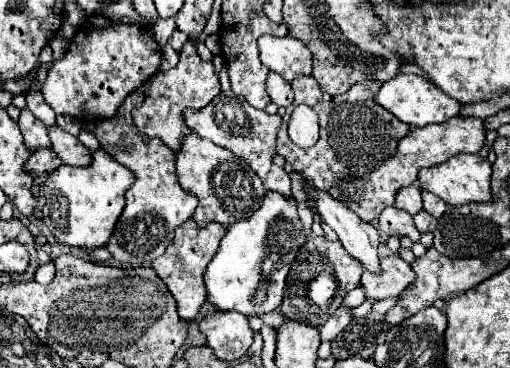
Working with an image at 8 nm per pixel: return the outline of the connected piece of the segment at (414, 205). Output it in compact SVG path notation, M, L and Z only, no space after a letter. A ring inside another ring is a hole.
M415 183L411 187L405 187L397 193L397 199L395 199L395 207L415 215L423 209L423 199L421 199L421 187Z

